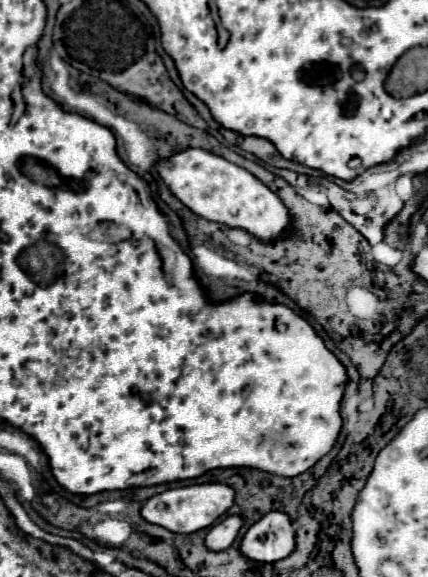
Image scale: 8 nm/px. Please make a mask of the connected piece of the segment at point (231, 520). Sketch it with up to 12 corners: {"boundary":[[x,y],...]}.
{"boundary":[[228,515],[206,535],[212,551],[228,549],[242,527],[240,515]]}

